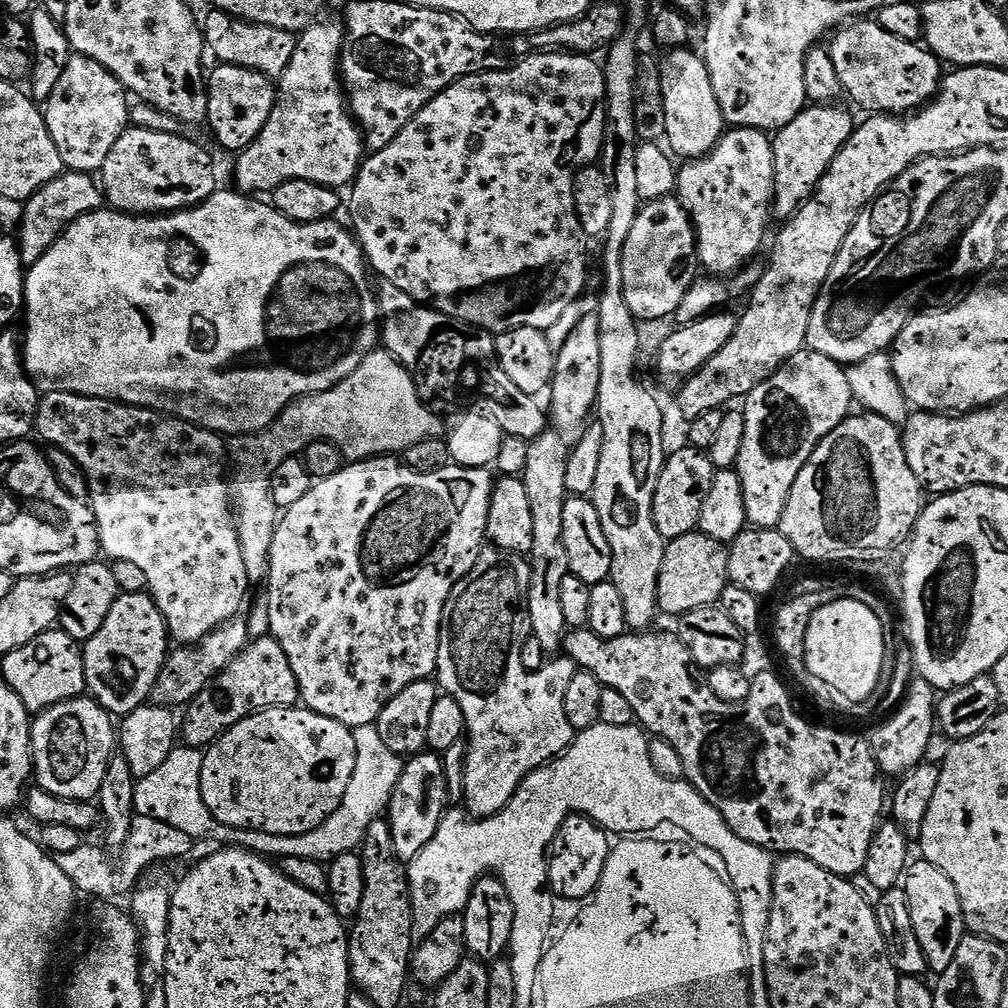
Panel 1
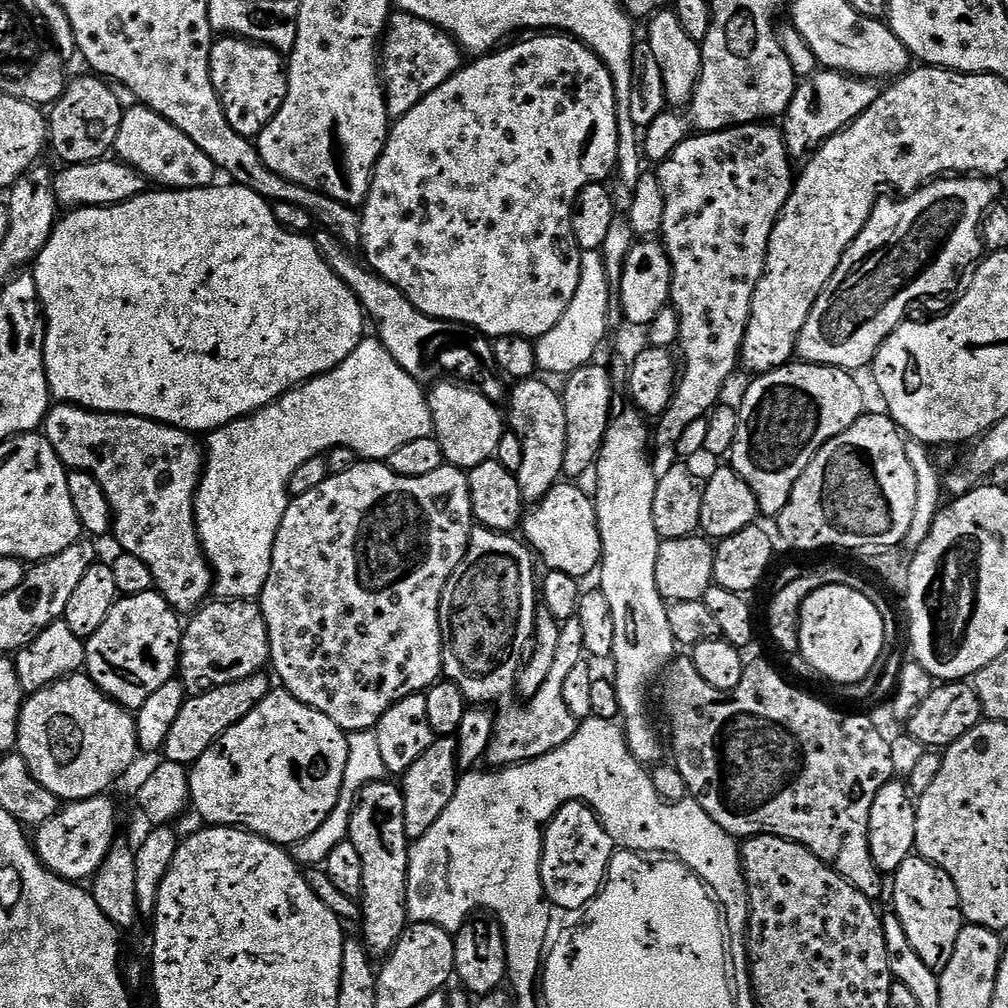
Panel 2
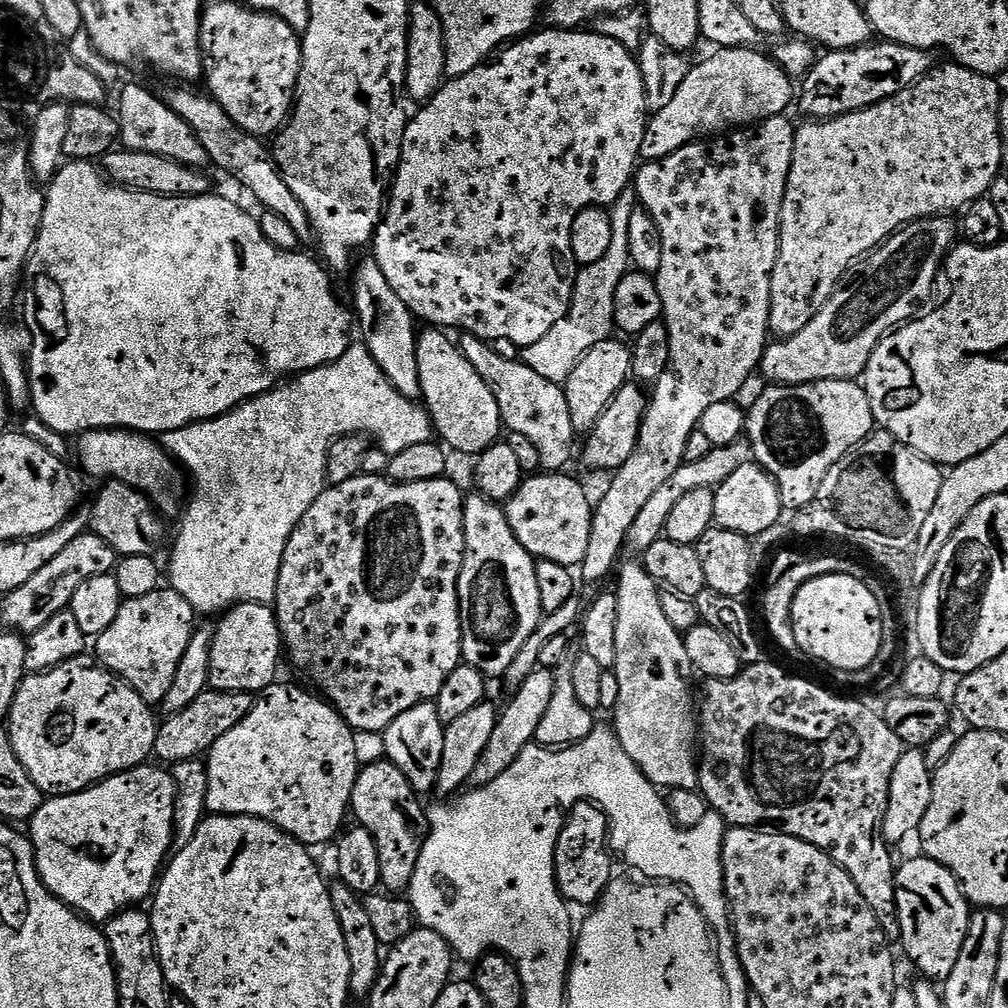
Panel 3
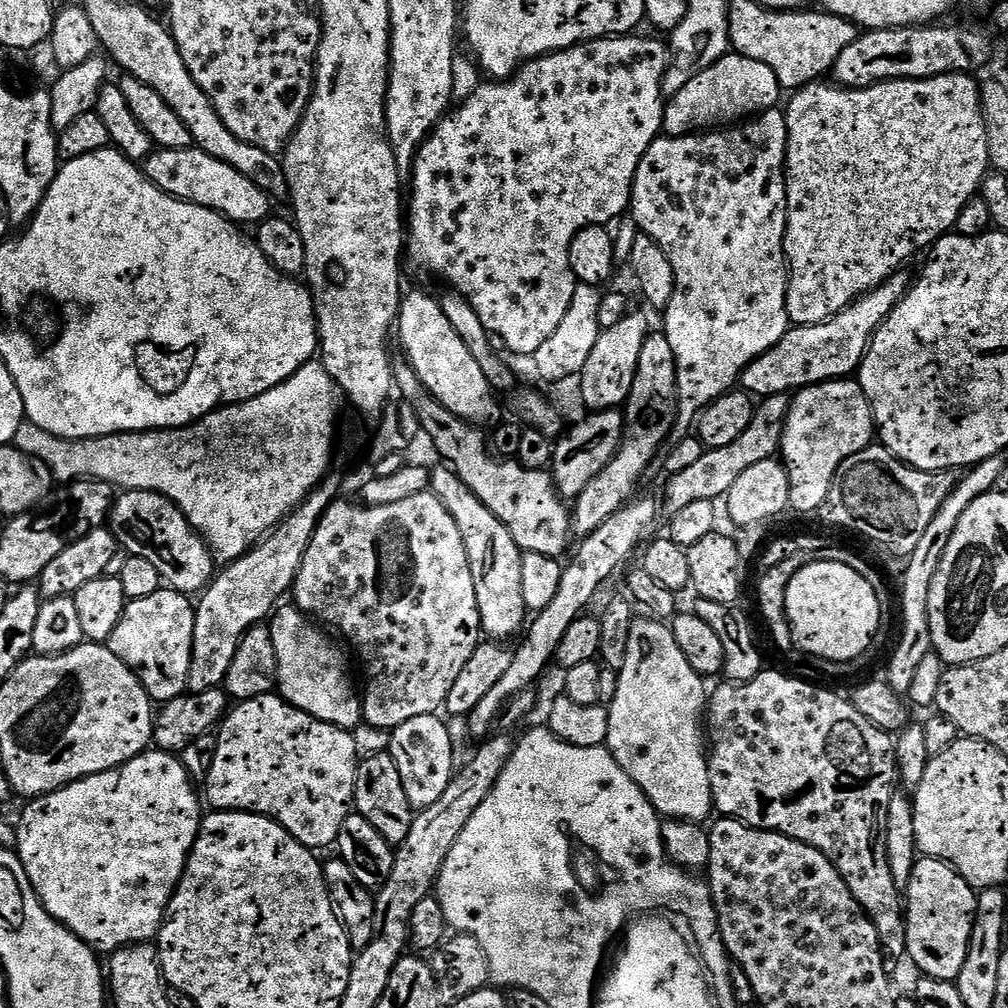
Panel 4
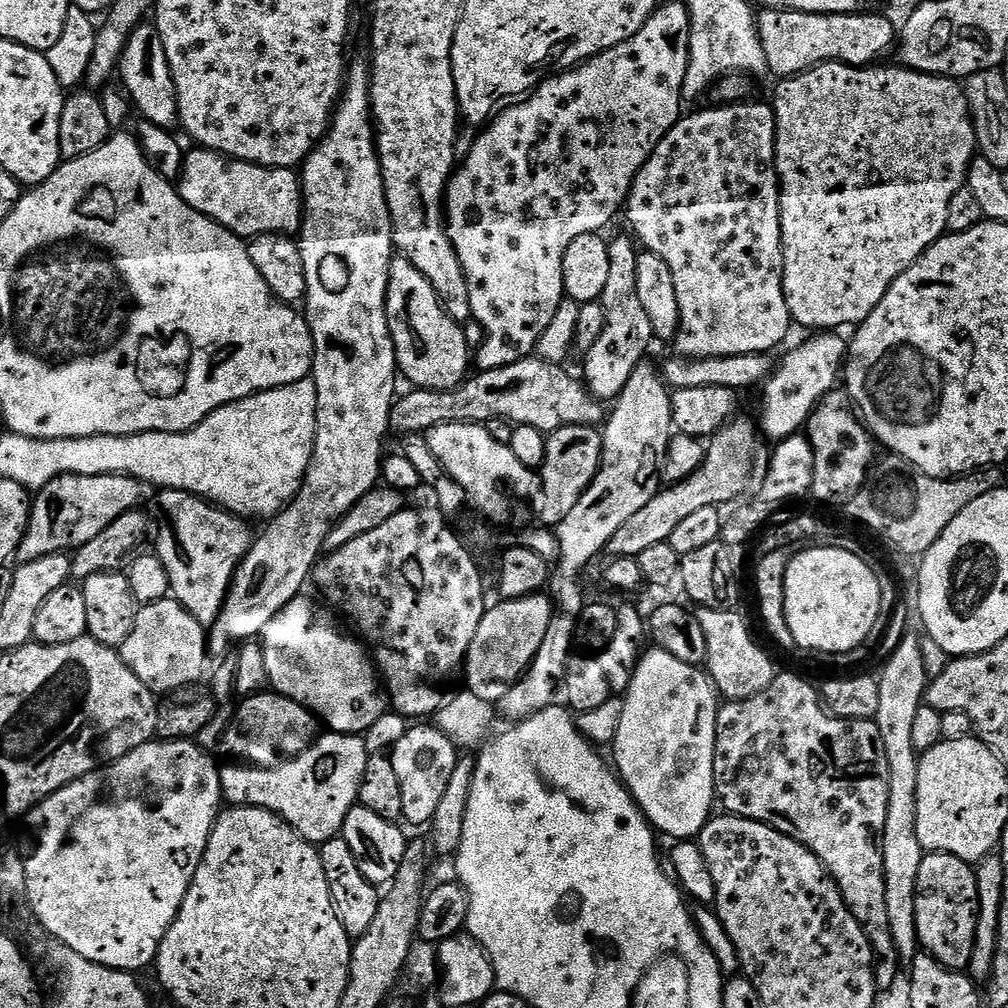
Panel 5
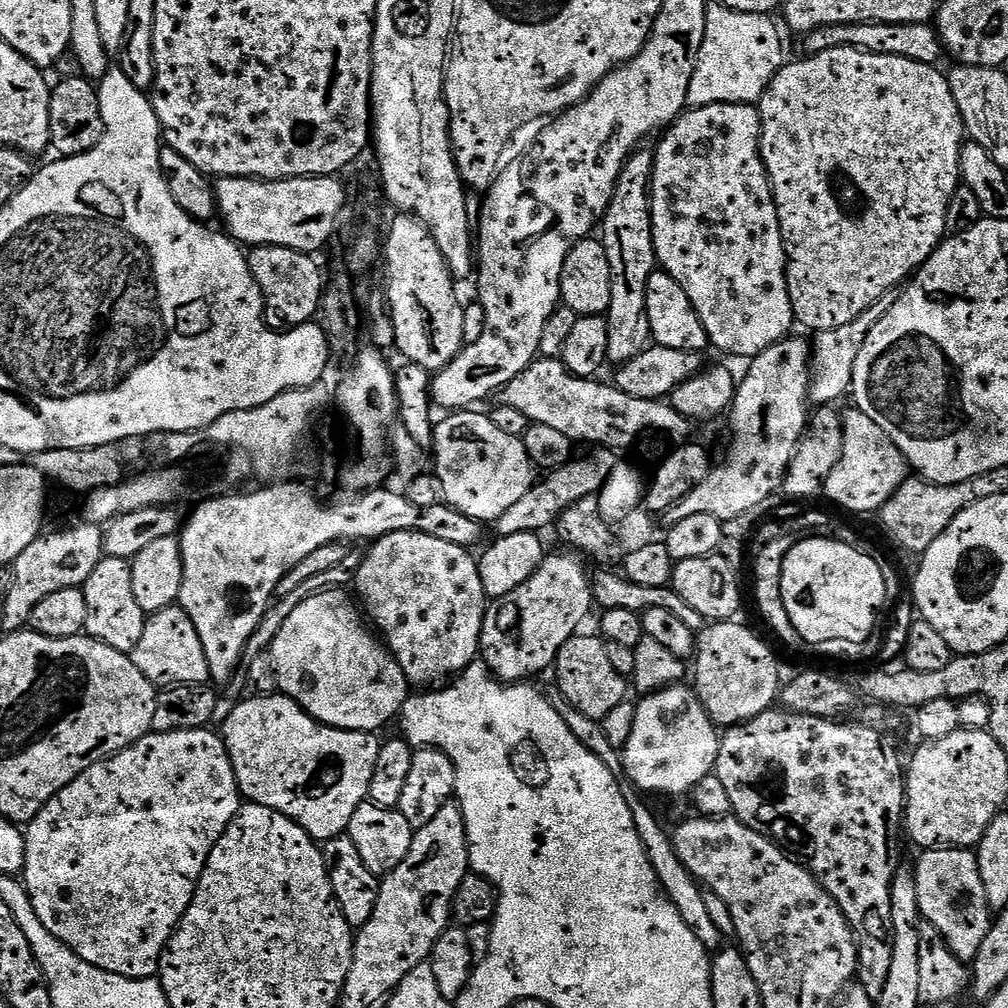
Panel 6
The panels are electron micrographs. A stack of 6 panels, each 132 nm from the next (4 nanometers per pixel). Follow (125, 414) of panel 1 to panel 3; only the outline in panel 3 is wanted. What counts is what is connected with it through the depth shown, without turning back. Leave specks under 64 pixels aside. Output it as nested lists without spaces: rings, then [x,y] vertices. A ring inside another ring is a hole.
[[[99,428],[93,432],[79,433],[74,452],[80,455],[80,464],[92,476],[120,480],[138,489],[152,501],[161,517],[179,517],[186,500],[186,480],[175,460],[156,444],[151,435],[123,428]]]

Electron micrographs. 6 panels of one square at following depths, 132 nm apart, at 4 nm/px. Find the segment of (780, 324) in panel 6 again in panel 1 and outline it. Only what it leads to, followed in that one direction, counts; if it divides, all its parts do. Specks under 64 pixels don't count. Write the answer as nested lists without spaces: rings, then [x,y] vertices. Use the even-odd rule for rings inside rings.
[[[733,127],[706,154],[679,165],[676,191],[696,230],[696,255],[705,273],[730,276],[739,272],[764,244],[768,219],[774,216],[774,150],[769,133]]]

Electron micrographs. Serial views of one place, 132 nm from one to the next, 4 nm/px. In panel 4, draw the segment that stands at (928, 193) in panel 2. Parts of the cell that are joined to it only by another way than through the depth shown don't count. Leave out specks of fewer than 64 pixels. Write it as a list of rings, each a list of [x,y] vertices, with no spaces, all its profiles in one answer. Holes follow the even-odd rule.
[[[895,272],[889,280],[882,281],[877,288],[859,296],[837,316],[832,316],[821,324],[789,327],[787,334],[773,348],[744,367],[738,381],[739,387],[753,397],[765,398],[792,394],[811,384],[824,384],[828,380],[851,377],[852,371],[861,367],[872,343],[872,336],[895,313],[898,302],[910,291],[910,279],[908,280],[906,272]]]

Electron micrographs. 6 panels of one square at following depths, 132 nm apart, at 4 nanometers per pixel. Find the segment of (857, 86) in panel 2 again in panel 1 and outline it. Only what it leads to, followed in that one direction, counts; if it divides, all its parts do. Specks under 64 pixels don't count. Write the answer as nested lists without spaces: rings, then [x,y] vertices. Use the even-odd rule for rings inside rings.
[[[808,106],[784,128],[771,137],[774,150],[774,212],[777,217],[787,218],[800,209],[820,184],[820,179],[830,170],[830,162],[842,150],[842,146],[852,137],[854,123],[852,116],[840,106]]]

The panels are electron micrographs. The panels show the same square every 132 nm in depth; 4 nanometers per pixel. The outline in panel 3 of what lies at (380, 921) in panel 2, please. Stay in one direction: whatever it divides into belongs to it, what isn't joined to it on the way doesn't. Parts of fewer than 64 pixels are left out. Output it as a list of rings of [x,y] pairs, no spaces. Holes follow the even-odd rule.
[[[386,758],[365,764],[356,773],[350,812],[353,817],[356,815],[355,823],[374,838],[374,846],[378,846],[380,883],[392,894],[407,893],[418,866],[426,835],[426,816],[424,820],[420,800],[410,782],[406,782],[406,774]]]

